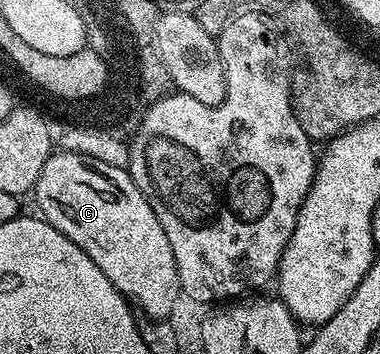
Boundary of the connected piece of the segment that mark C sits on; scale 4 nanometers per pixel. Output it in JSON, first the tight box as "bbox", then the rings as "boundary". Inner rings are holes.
{"bbox":[36,151,182,322],"boundary":[[[54,151],[37,179],[36,211],[55,230],[79,246],[107,278],[154,322],[164,321],[182,295],[171,242],[155,218],[155,210],[124,168],[88,160],[74,152]]]}

